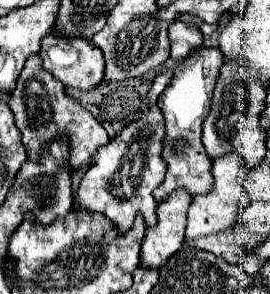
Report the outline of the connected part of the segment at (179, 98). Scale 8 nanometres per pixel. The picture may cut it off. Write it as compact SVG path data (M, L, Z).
M200 48L186 60L182 60L172 76L172 82L166 86L162 96L158 98L158 108L166 120L166 136L162 142L162 158L168 164L164 182L154 190L154 200L164 202L174 190L182 188L190 196L206 194L214 188L214 178L210 176L212 160L204 152L202 146L202 122L210 112L212 90L216 86L220 68L224 64L224 56L218 48Z

